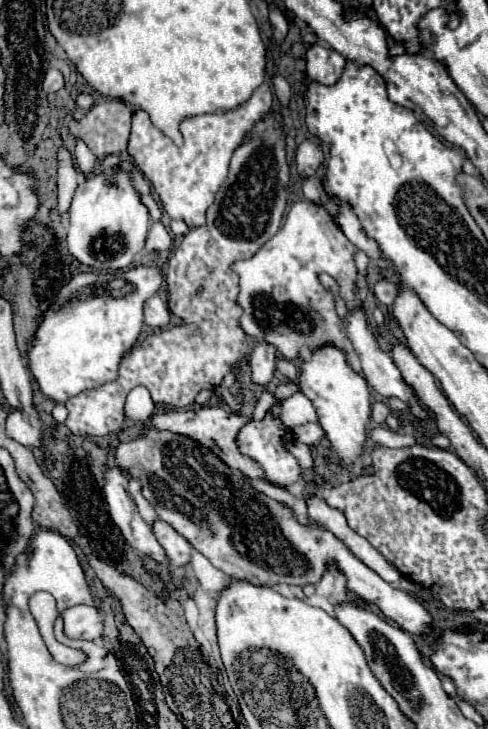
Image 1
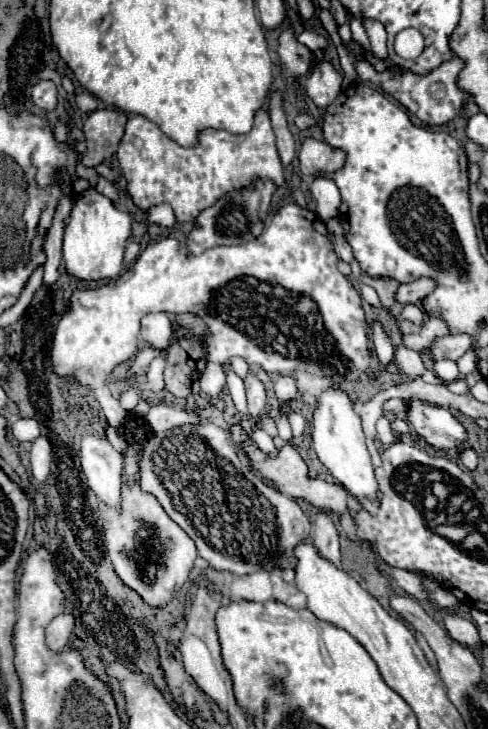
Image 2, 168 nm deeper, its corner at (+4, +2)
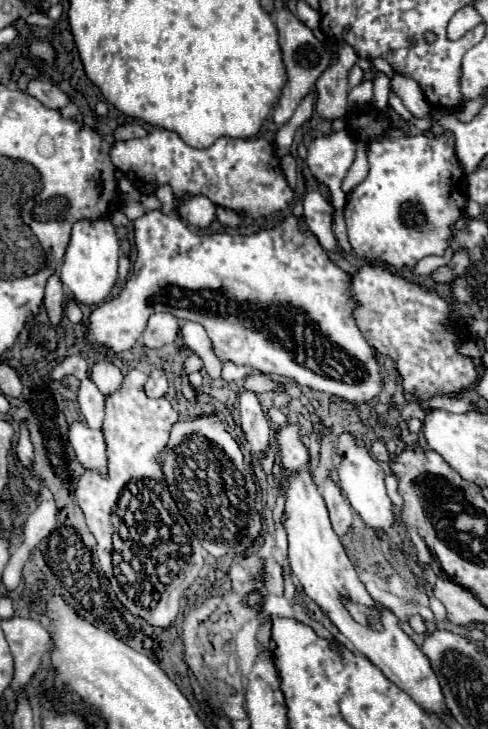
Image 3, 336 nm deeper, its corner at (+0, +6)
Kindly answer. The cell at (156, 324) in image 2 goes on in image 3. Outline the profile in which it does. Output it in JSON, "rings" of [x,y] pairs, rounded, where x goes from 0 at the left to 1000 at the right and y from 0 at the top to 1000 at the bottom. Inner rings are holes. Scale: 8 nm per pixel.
{"rings":[[[318,428],[305,442],[301,450],[293,455],[293,472],[301,477],[330,477],[338,472],[355,472],[367,455],[367,444],[363,436],[342,431],[342,428]]]}

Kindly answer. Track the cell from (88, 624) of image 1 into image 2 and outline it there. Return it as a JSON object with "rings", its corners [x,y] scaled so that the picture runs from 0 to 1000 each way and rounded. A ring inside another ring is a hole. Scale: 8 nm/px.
{"rings":[[[145,840],[121,842],[100,859],[96,859],[96,886],[105,892],[129,892],[137,889],[145,872],[154,864],[154,845]]]}

